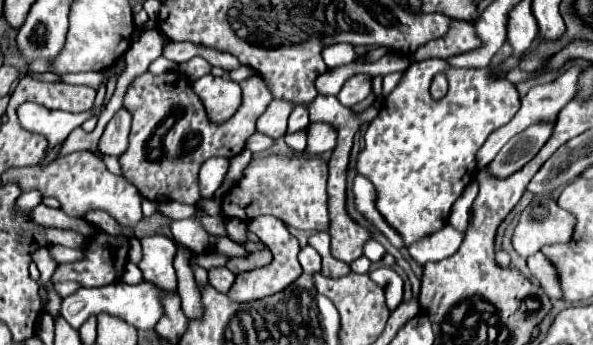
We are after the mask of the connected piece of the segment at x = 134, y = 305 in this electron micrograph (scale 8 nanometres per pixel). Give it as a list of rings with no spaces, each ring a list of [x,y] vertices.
[[[116,281],[116,283],[104,285],[104,287],[94,287],[94,289],[82,287],[76,293],[62,299],[60,313],[74,329],[78,329],[90,315],[98,315],[98,313],[110,313],[114,317],[120,317],[136,329],[154,329],[154,325],[158,323],[158,319],[164,313],[158,293],[160,293],[160,289],[150,285],[148,281],[142,281],[138,285],[128,285],[124,281]]]

